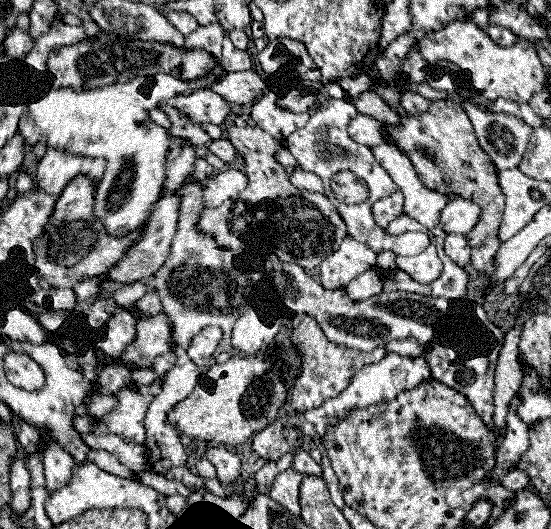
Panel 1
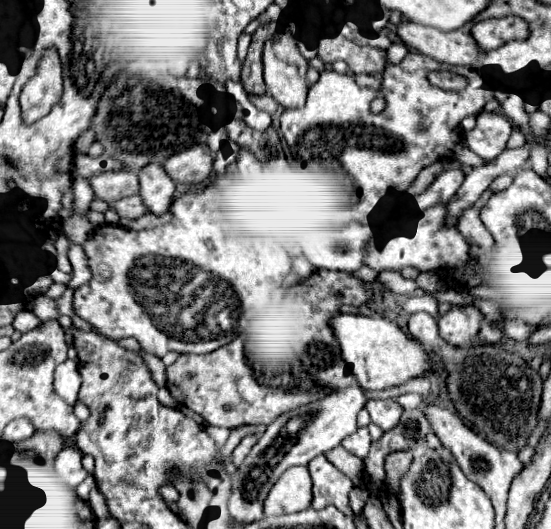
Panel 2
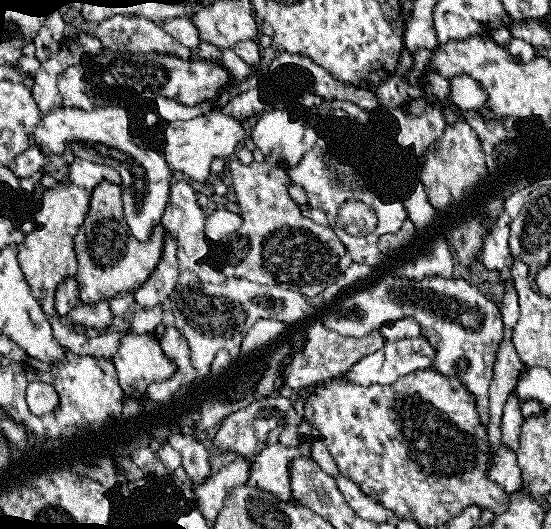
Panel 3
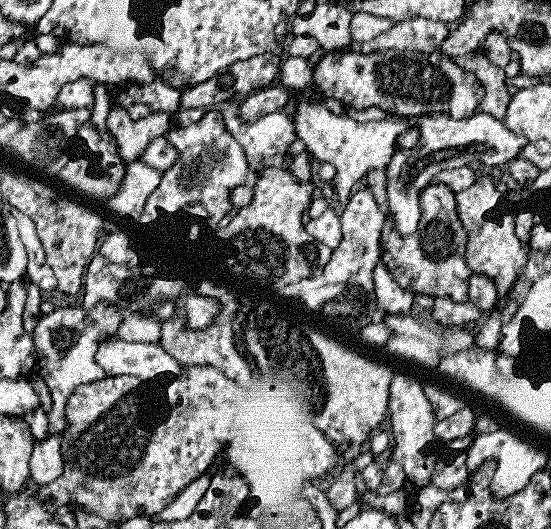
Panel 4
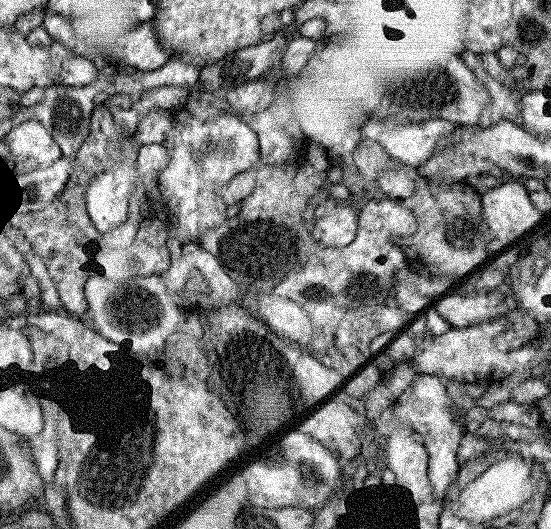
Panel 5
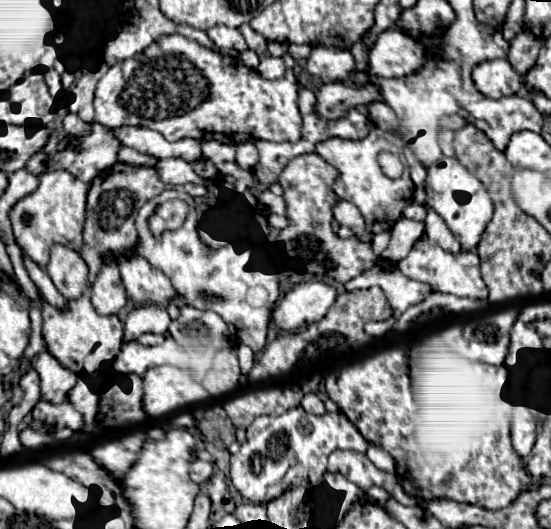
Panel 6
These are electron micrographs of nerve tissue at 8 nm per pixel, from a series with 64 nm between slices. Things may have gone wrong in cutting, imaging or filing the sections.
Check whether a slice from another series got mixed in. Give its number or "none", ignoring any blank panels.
2

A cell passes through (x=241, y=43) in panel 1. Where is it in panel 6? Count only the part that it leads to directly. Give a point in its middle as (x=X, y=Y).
(x=226, y=39)

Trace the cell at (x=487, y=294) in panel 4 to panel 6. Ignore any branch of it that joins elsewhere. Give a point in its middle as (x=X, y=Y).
(x=69, y=270)

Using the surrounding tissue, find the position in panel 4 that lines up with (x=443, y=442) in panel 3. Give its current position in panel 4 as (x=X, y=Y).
(x=107, y=442)

